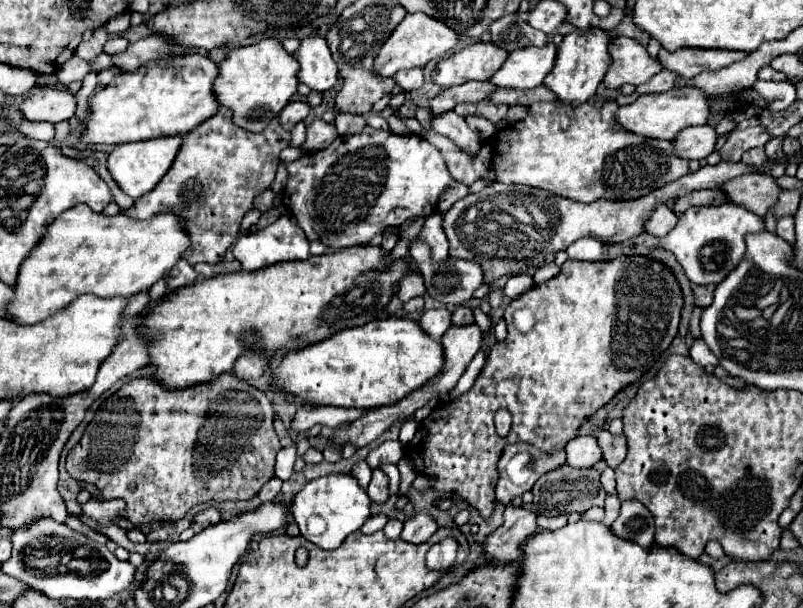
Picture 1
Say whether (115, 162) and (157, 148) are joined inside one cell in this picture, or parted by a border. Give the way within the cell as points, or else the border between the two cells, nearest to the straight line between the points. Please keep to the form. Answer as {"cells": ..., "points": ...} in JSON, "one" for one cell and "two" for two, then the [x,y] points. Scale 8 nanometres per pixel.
{"cells":"one","points":[[132,154]]}

